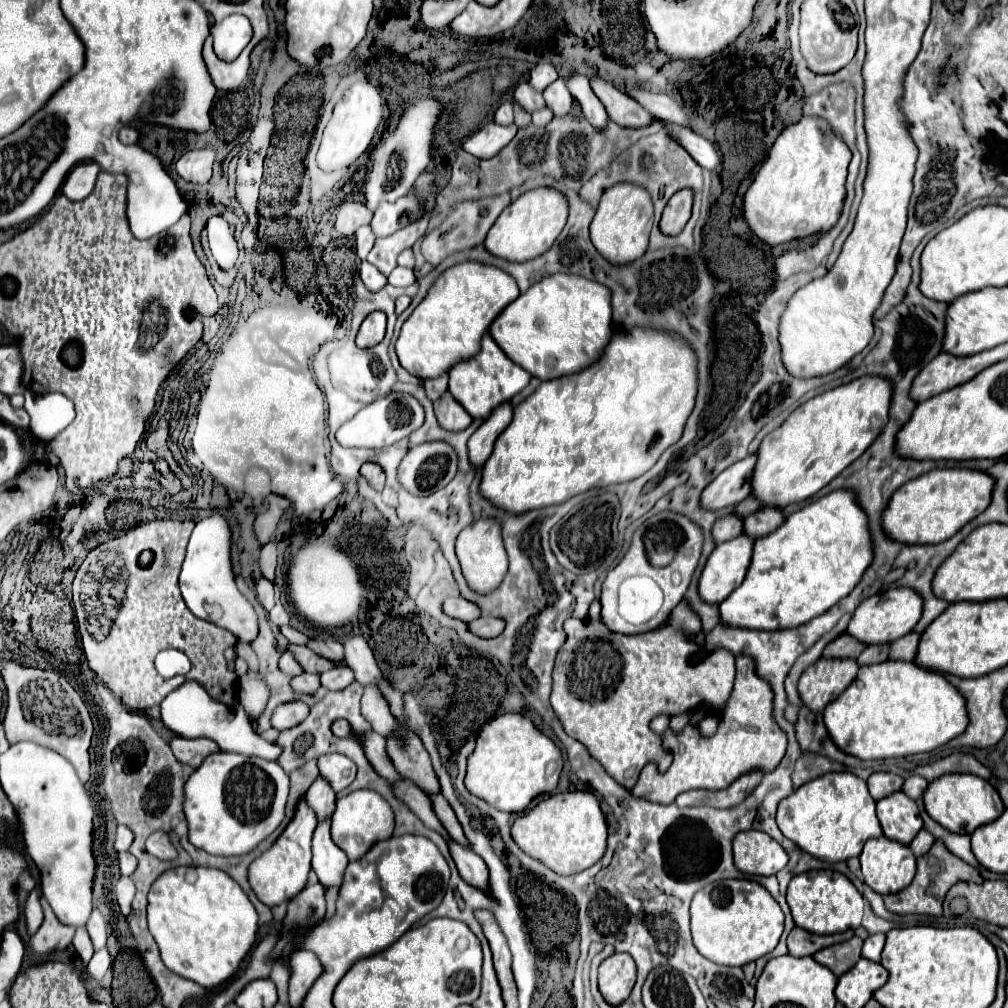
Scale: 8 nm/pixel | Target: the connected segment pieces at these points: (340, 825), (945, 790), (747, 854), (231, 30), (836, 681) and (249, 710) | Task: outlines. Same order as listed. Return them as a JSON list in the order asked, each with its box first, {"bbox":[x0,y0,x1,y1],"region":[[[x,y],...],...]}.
[{"bbox":[332,790,394,860],"region":[[[354,790],[348,796],[342,796],[336,800],[336,810],[332,814],[332,840],[346,852],[348,860],[358,860],[360,856],[364,856],[364,852],[368,852],[368,848],[380,840],[390,838],[390,830],[394,828],[394,812],[390,808],[390,804],[372,790]]]},{"bbox":[924,774,1004,834],"region":[[[944,774],[928,784],[924,792],[926,812],[940,826],[958,834],[972,834],[978,826],[996,820],[1004,812],[1004,804],[996,788],[976,774]]]},{"bbox":[734,830,788,876],"region":[[[746,830],[734,838],[734,866],[744,874],[772,876],[788,864],[784,848],[760,830]]]},{"bbox":[210,14,252,62],"region":[[[232,14],[232,16],[224,18],[220,24],[214,24],[210,28],[210,34],[214,36],[216,54],[222,60],[232,62],[240,56],[240,52],[252,40],[252,24],[246,16]]]},{"bbox":[798,658,860,712],"region":[[[820,658],[810,668],[806,668],[800,678],[798,690],[802,702],[810,710],[822,712],[826,704],[830,704],[850,686],[858,670],[860,664],[852,658]]]},{"bbox":[238,670,270,722],"region":[[[250,670],[240,678],[238,698],[246,710],[246,716],[252,722],[256,722],[262,716],[262,712],[266,710],[266,704],[270,698],[270,688],[268,688],[268,684],[260,672]]]}]

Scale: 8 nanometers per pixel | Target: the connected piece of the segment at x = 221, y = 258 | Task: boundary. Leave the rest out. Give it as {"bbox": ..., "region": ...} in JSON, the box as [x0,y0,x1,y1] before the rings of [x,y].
{"bbox":[206,216,238,270],"region":[[[212,216],[206,222],[208,228],[208,240],[210,240],[210,250],[214,260],[222,270],[230,270],[238,264],[238,242],[234,240],[234,234],[230,232],[228,222],[222,216]]]}

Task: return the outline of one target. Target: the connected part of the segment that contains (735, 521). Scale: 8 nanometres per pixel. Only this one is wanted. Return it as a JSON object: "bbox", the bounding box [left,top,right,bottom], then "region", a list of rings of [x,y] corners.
{"bbox":[712,514,744,544],"region":[[[726,514],[726,516],[718,518],[714,522],[714,528],[712,528],[712,536],[714,536],[716,544],[732,540],[732,538],[740,536],[742,532],[744,532],[742,530],[742,520],[736,514]]]}

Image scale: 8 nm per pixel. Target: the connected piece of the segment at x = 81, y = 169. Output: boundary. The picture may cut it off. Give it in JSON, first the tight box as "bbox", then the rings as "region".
{"bbox":[62,162,100,200],"region":[[[96,162],[74,166],[70,170],[64,186],[62,186],[64,196],[68,196],[70,200],[84,200],[92,192],[92,188],[94,188],[98,170],[100,170],[100,166]]]}

